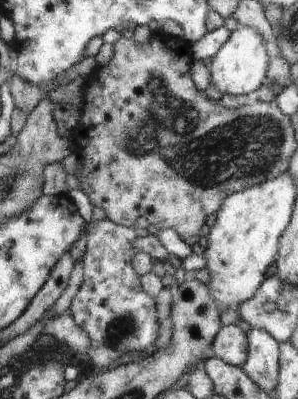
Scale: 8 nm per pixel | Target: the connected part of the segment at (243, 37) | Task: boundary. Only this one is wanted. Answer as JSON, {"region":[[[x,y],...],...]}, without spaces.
{"region":[[[244,25],[238,26],[216,52],[207,68],[210,71],[211,83],[214,83],[214,87],[223,95],[248,95],[256,91],[269,71],[268,47],[261,32]]]}

